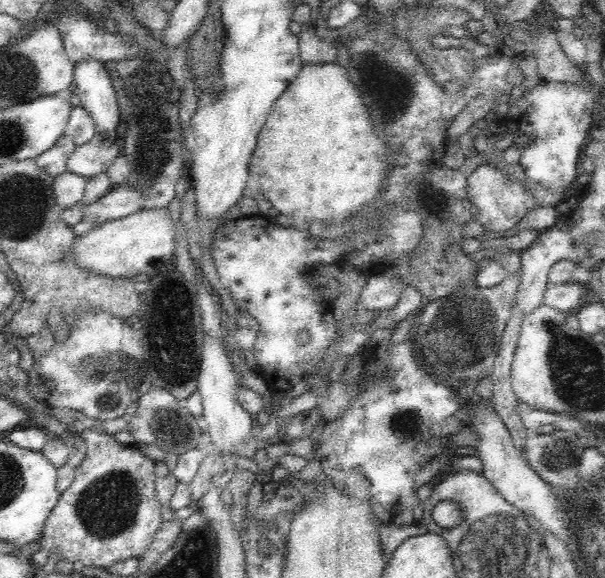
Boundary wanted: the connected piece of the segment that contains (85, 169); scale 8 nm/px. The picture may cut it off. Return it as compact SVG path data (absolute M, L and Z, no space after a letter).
M118 132L111 135L95 133L91 141L76 147L67 160L66 170L86 179L103 173L121 155L118 137Z

